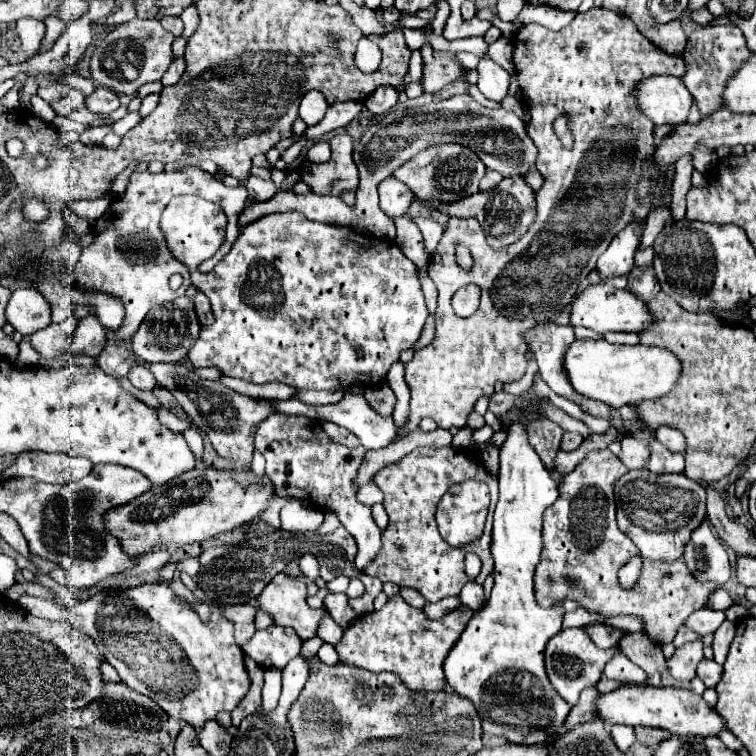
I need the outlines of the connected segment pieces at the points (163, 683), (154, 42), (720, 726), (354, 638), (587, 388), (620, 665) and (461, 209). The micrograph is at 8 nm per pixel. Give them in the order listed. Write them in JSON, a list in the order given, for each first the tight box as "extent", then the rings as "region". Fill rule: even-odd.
[{"extent":[19,584,301,730],"region":[[[141,584],[133,588],[117,588],[105,592],[105,606],[119,606],[121,612],[107,616],[105,610],[93,608],[97,596],[79,602],[71,608],[65,604],[43,600],[35,596],[21,596],[19,604],[39,618],[63,620],[93,638],[103,658],[119,672],[121,680],[135,692],[149,696],[169,718],[183,720],[197,730],[205,722],[213,720],[219,712],[231,712],[251,686],[251,678],[245,668],[243,652],[261,666],[283,668],[301,650],[301,638],[291,628],[269,626],[257,630],[251,640],[241,648],[233,638],[233,624],[219,614],[211,612],[207,624],[199,620],[195,610],[187,604],[175,602],[175,592],[167,584]],[[131,606],[137,610],[135,616],[123,610]]]},{"extent":[91,18,175,94],"region":[[[133,18],[131,22],[123,22],[95,44],[91,58],[91,76],[95,78],[97,84],[117,94],[137,94],[139,86],[161,80],[163,72],[169,68],[173,60],[171,56],[173,40],[175,36],[163,30],[161,24],[155,20]]]},{"extent":[597,686,727,738],"region":[[[623,686],[609,694],[601,694],[597,698],[597,712],[603,720],[611,724],[625,724],[631,728],[649,726],[667,730],[673,736],[689,738],[689,736],[719,736],[727,726],[719,718],[719,714],[695,692],[689,688],[651,688],[651,686]]]},{"extent":[335,594,471,692],"region":[[[397,594],[381,610],[361,616],[353,622],[341,642],[335,646],[341,664],[369,670],[373,674],[391,672],[415,692],[445,692],[443,658],[447,658],[455,638],[463,632],[463,626],[471,620],[471,610],[461,606],[439,620],[427,620],[421,610],[411,608]]]},{"extent":[563,340,683,408],"region":[[[575,340],[567,350],[563,364],[575,392],[605,402],[613,408],[641,404],[645,400],[655,402],[669,394],[683,374],[679,358],[669,350],[645,344],[619,346],[603,340]]]},{"extent":[605,652,647,684],"region":[[[617,652],[605,664],[605,676],[611,680],[627,682],[627,684],[641,684],[647,678],[647,674],[637,664],[633,664],[623,652]]]},{"extent":[437,176,535,250],"region":[[[511,176],[511,178],[503,178],[503,182],[499,186],[495,186],[493,190],[489,190],[485,194],[477,192],[459,202],[449,202],[447,206],[437,206],[437,210],[447,216],[475,216],[487,236],[487,244],[497,250],[497,248],[513,244],[515,240],[521,238],[523,232],[529,230],[531,222],[535,220],[535,194],[525,184],[523,176]]]}]

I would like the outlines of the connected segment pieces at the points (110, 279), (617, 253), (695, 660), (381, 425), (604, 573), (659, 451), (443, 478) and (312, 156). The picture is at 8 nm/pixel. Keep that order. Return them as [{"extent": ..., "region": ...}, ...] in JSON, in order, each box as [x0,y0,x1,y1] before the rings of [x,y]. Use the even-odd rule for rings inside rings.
[{"extent":[71,168,247,342],"region":[[[189,168],[189,172],[185,172],[185,174],[143,172],[137,176],[133,172],[129,178],[129,184],[127,184],[125,198],[111,202],[109,210],[95,222],[95,226],[93,226],[95,242],[81,252],[81,258],[71,272],[79,290],[83,290],[83,292],[107,290],[107,294],[115,294],[115,298],[119,298],[123,302],[125,320],[123,320],[123,326],[119,330],[115,330],[115,334],[113,334],[115,340],[121,340],[121,342],[131,340],[131,336],[135,334],[135,330],[139,328],[139,324],[143,322],[143,318],[147,316],[147,312],[151,308],[183,296],[183,292],[191,284],[187,268],[181,262],[177,262],[175,258],[171,258],[171,254],[165,250],[165,242],[163,242],[163,236],[159,230],[159,220],[161,220],[163,208],[167,206],[169,198],[179,196],[179,194],[197,194],[197,196],[221,206],[223,212],[227,214],[225,242],[215,252],[215,256],[211,256],[209,260],[205,260],[199,266],[201,272],[211,272],[227,256],[227,250],[233,246],[235,238],[239,236],[237,216],[245,208],[245,200],[247,200],[247,190],[243,186],[235,186],[235,188],[223,186],[209,172],[203,172],[199,168]],[[177,272],[183,276],[183,286],[177,292],[173,292],[169,288],[169,276],[177,274]]]},{"extent":[597,220,643,280],"region":[[[635,220],[613,238],[611,246],[597,260],[597,272],[601,274],[603,280],[621,276],[621,274],[627,274],[633,270],[633,266],[635,266],[633,258],[635,258],[637,246],[639,246],[641,228],[643,228],[643,222]]]},{"extent":[667,640,703,684],"region":[[[697,640],[677,648],[673,658],[667,660],[667,668],[675,680],[687,684],[691,682],[691,678],[695,678],[695,670],[701,660],[703,660],[703,642]]]},{"extent":[277,394,399,450],"region":[[[345,394],[341,402],[327,404],[327,406],[309,406],[309,404],[303,404],[299,400],[285,400],[285,402],[277,402],[277,410],[285,412],[285,414],[293,414],[293,416],[305,414],[305,416],[315,418],[315,420],[317,418],[325,418],[327,422],[339,424],[339,426],[347,428],[349,432],[353,432],[367,450],[385,448],[387,444],[393,442],[393,438],[397,436],[397,430],[399,430],[397,424],[393,422],[393,416],[383,418],[381,414],[375,414],[375,410],[371,410],[371,406],[367,406],[367,400],[361,394]]]},{"extent":[535,450,715,644],"region":[[[593,450],[579,462],[579,466],[563,476],[563,482],[559,484],[559,498],[543,512],[543,556],[539,560],[539,566],[535,570],[535,598],[539,606],[551,606],[557,600],[577,600],[581,608],[589,612],[599,612],[603,616],[615,616],[615,614],[637,614],[647,624],[647,634],[653,636],[659,644],[673,642],[675,630],[685,622],[685,618],[703,608],[709,594],[715,590],[711,582],[699,582],[689,570],[683,558],[667,564],[667,562],[653,562],[643,560],[643,572],[633,588],[623,588],[619,584],[619,570],[625,566],[633,556],[639,554],[637,546],[617,528],[615,522],[615,496],[613,486],[615,482],[627,472],[627,466],[609,450]],[[565,576],[571,576],[575,580],[573,586],[565,582]]]},{"extent":[647,440,685,474],"region":[[[659,440],[651,442],[651,460],[647,464],[647,470],[655,472],[655,474],[679,474],[685,468],[685,458],[683,454],[673,454],[669,452]]]},{"extent":[365,446,497,602],"region":[[[455,446],[415,448],[399,462],[393,462],[381,468],[373,476],[373,482],[385,494],[383,506],[389,516],[389,526],[383,532],[383,552],[365,568],[365,574],[379,578],[383,584],[393,582],[397,586],[413,588],[421,592],[421,596],[427,602],[439,602],[443,598],[457,596],[463,584],[469,582],[463,566],[467,550],[453,548],[439,536],[435,510],[439,504],[439,498],[447,492],[447,488],[469,478],[481,480],[489,486],[491,504],[495,506],[497,480],[493,480],[483,468],[481,460],[471,456],[465,448],[455,448]]]},{"extent":[305,142,331,162],"region":[[[315,142],[315,144],[307,150],[305,160],[309,160],[309,162],[327,162],[329,156],[331,156],[329,144],[327,144],[327,142]]]}]

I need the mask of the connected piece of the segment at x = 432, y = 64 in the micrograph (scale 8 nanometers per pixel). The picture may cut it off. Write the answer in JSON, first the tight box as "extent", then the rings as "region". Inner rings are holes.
{"extent":[421,48,461,94],"region":[[[421,48],[423,54],[423,76],[421,88],[425,94],[439,92],[445,84],[453,82],[461,74],[461,66],[455,62],[453,54],[433,54],[433,48]]]}

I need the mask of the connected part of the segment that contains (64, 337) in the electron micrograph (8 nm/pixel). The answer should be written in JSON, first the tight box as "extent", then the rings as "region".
{"extent":[31,316,77,358],"region":[[[71,316],[65,322],[49,324],[47,328],[31,334],[31,346],[43,356],[43,358],[55,358],[69,350],[69,344],[75,336],[77,320]]]}

